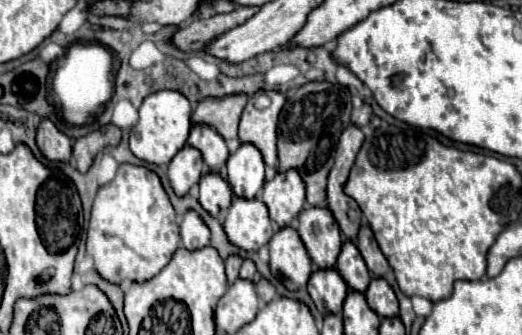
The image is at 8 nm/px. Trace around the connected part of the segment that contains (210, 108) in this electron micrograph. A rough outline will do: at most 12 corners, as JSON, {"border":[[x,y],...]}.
{"border":[[246,95],[204,99],[192,123],[214,127],[226,141],[236,139]]}

